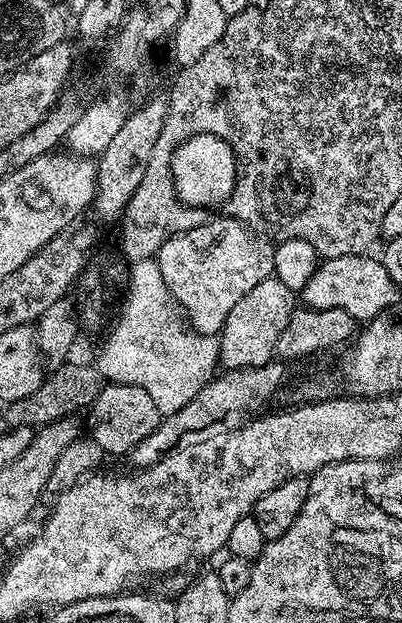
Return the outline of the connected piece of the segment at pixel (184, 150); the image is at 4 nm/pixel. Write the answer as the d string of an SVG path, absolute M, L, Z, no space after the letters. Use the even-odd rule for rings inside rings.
M196 132L186 136L173 151L170 163L177 196L189 207L212 208L211 205L228 202L237 180L237 161L233 147L218 134Z

